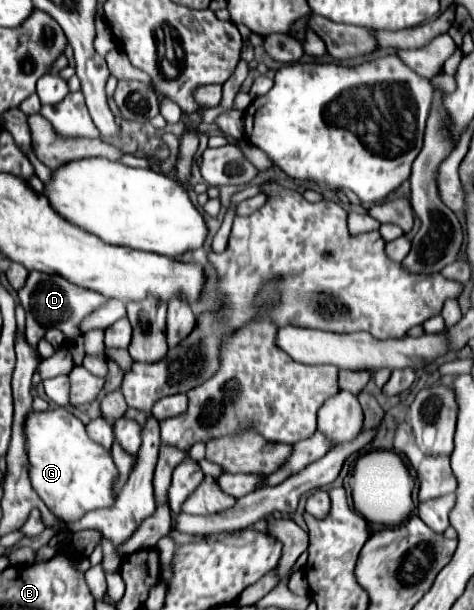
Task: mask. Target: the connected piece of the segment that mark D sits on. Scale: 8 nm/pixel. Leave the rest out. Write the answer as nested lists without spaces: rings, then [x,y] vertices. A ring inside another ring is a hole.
[[[31,271],[25,287],[19,291],[19,301],[27,313],[27,329],[25,329],[27,341],[31,345],[37,345],[39,339],[43,339],[43,335],[49,329],[59,329],[69,339],[77,337],[83,317],[87,317],[87,313],[93,313],[95,309],[99,309],[99,305],[105,305],[109,301],[109,297],[103,297],[101,293],[93,293],[93,289],[81,289],[81,285],[65,281],[59,275]]]

